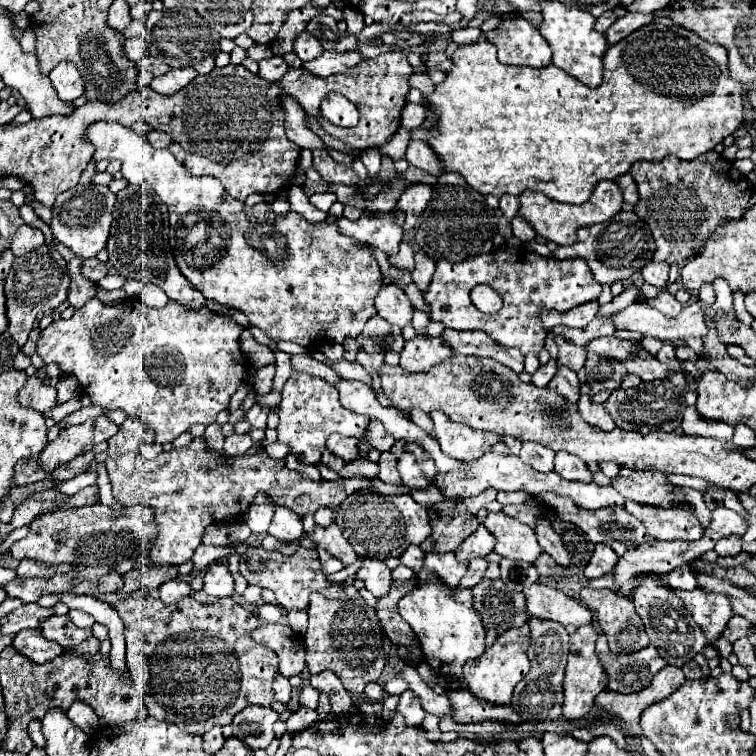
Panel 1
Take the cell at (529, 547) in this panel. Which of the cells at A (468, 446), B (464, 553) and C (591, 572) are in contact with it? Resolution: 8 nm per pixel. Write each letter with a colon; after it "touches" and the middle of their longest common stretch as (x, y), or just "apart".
A: apart
B: touches (491, 535)
C: apart

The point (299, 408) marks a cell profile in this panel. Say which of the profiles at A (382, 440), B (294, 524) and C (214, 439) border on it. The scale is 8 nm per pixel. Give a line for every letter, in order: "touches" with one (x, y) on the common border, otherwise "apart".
A: touches (366, 430)
B: apart
C: apart

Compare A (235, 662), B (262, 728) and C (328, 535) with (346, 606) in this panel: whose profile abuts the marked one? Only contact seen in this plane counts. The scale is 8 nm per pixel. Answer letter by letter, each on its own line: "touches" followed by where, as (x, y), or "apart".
A: apart
B: apart
C: apart

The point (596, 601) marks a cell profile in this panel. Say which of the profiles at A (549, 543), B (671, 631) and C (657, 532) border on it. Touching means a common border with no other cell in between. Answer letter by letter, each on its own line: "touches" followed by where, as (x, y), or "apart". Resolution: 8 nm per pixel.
A: apart
B: touches (640, 620)
C: apart

